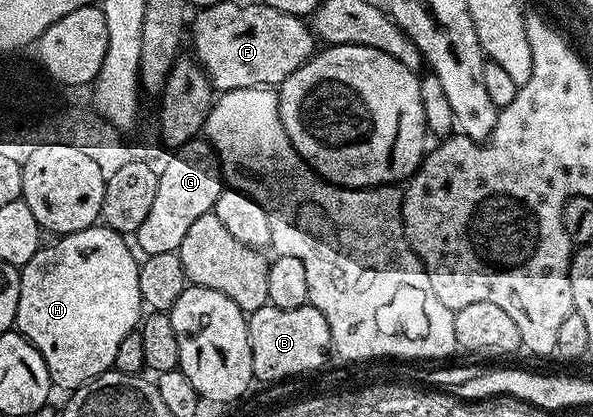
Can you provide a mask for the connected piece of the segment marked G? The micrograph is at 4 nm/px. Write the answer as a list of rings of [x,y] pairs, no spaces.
[[[205,139],[184,143],[180,152],[170,155],[166,166],[161,166],[156,199],[136,234],[137,248],[142,248],[146,257],[177,253],[180,243],[184,243],[184,235],[188,235],[188,227],[192,227],[192,223],[196,223],[200,215],[213,210],[216,195],[220,195],[223,187],[224,178],[218,158],[214,156],[214,146]]]

